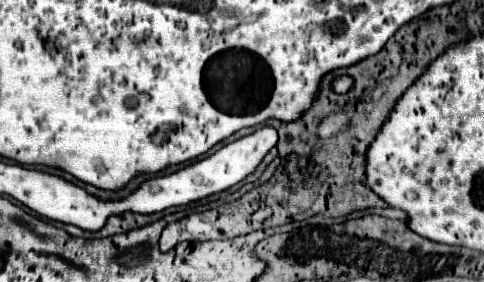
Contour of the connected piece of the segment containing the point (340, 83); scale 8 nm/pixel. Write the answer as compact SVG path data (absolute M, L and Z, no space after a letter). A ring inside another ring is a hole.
M338 75L334 81L332 81L332 89L336 93L346 93L350 87L354 85L354 79L350 75Z

